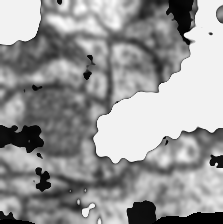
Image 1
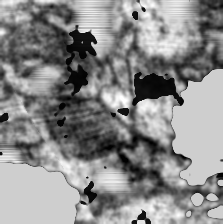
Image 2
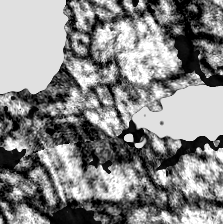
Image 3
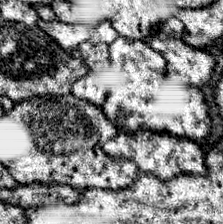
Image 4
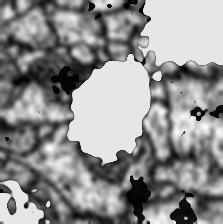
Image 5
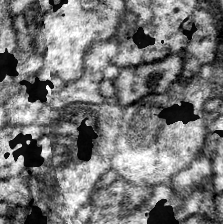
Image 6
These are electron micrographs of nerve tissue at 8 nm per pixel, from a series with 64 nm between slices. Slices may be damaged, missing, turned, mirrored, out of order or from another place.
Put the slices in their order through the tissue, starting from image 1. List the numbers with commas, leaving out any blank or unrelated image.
1, 4, 2, 3, 5, 6

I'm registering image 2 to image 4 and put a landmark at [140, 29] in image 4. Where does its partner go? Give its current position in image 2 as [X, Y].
[159, 40]

